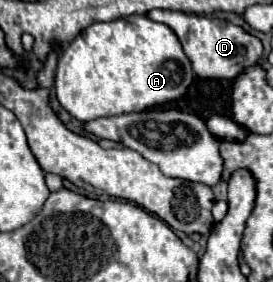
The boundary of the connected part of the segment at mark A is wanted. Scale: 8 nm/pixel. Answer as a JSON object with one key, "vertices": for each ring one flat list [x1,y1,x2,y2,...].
{"vertices":[[127,16,113,22,91,24,83,30,59,58,55,72,55,94,61,106,79,122,91,122,101,116,117,116,127,112,143,112,147,108,177,100,193,82,191,62,185,56,177,36,165,24,153,22,147,16]]}

